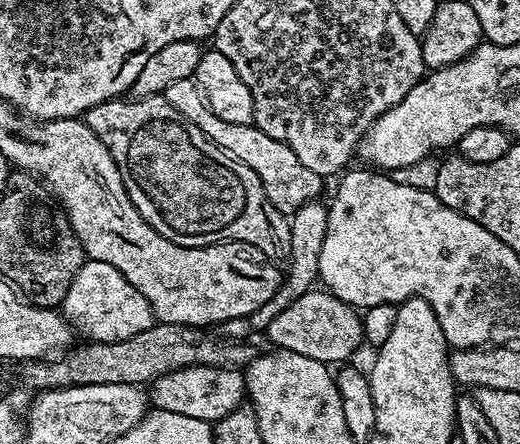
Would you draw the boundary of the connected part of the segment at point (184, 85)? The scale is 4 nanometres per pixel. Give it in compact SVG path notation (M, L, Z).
M193 79L175 81L175 85L165 90L163 97L171 105L171 109L179 109L179 113L183 113L183 117L187 117L187 121L191 121L191 125L195 125L195 129L202 131L212 143L219 145L219 149L243 161L247 169L255 172L271 205L275 205L275 209L279 209L285 216L292 216L304 203L316 200L320 196L317 194L321 191L322 176L311 173L311 169L307 169L307 165L303 165L303 161L295 157L288 145L283 141L275 141L275 137L267 137L267 133L260 131L253 123L231 125L231 121L219 121L219 117L211 113L205 95Z

